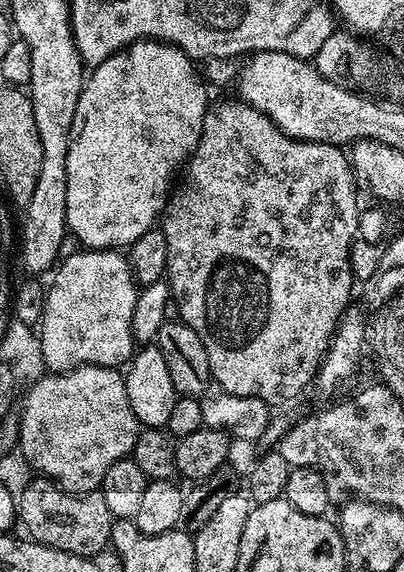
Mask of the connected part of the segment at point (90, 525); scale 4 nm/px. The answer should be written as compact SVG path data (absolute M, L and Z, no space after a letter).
M51 478L36 479L18 494L18 518L28 529L27 537L42 546L53 546L81 556L96 556L103 546L109 545L113 516L106 508L106 500L100 493L70 494L60 489Z

